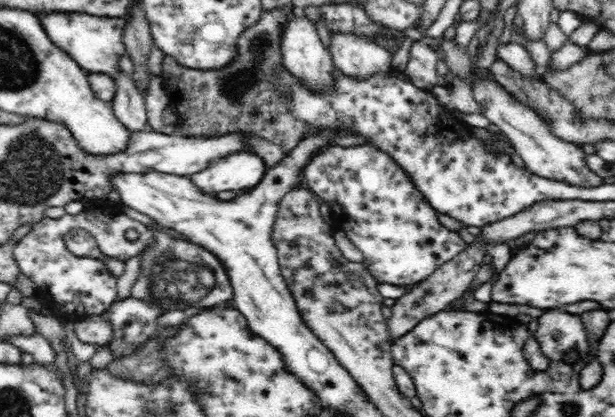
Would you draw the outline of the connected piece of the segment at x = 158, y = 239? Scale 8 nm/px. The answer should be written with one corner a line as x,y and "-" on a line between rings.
154,231
153,239
154,247
148,249
140,261
142,271
132,285
130,296
158,302
166,312
188,307
209,308
233,299
226,268
212,252
162,231

